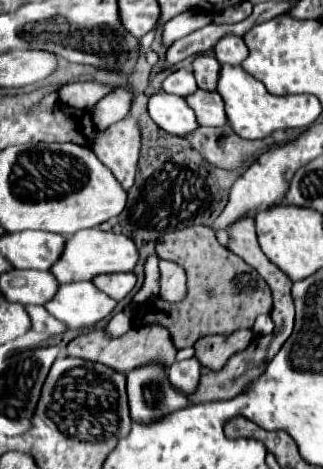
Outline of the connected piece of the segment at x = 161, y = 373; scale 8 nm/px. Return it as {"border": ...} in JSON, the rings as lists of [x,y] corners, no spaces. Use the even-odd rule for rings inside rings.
{"border":[[[149,363],[133,369],[127,375],[127,393],[131,419],[141,425],[159,421],[159,417],[189,405],[187,395],[171,385],[163,363]]]}

